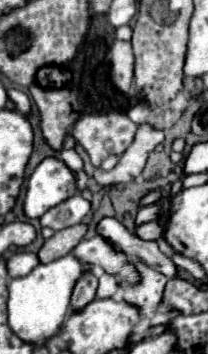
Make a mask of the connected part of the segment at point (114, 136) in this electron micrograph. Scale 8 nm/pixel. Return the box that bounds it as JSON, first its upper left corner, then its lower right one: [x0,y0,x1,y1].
[72,114,136,168]

